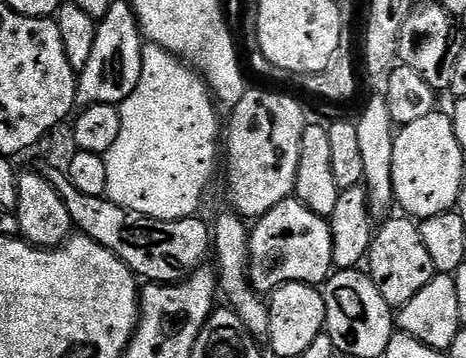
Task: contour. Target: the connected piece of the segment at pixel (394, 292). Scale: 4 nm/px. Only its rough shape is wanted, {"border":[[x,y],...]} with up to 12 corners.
{"border":[[407,215],[375,229],[366,261],[378,294],[406,306],[438,274]]}

